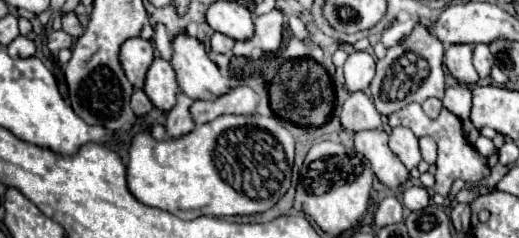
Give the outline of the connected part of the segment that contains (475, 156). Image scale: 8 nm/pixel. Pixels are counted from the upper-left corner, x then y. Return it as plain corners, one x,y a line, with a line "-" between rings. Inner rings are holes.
412,103
412,105
406,105
404,109
392,113
388,117
388,123
392,127
398,127
398,125
404,125
408,129
414,131
414,135
430,135
436,143
438,143
438,161
436,161
436,183
434,183
434,193
440,193
440,195
448,195
450,189
452,189
452,183
456,179
464,179
468,183
478,183
482,179
486,179
490,175
490,167
488,167
488,157
482,157
478,153
478,149
466,139
466,133
464,133
464,127
462,127
462,119
456,117
452,111
448,111
446,107
440,111
440,115
436,119
430,119
422,107
418,103

